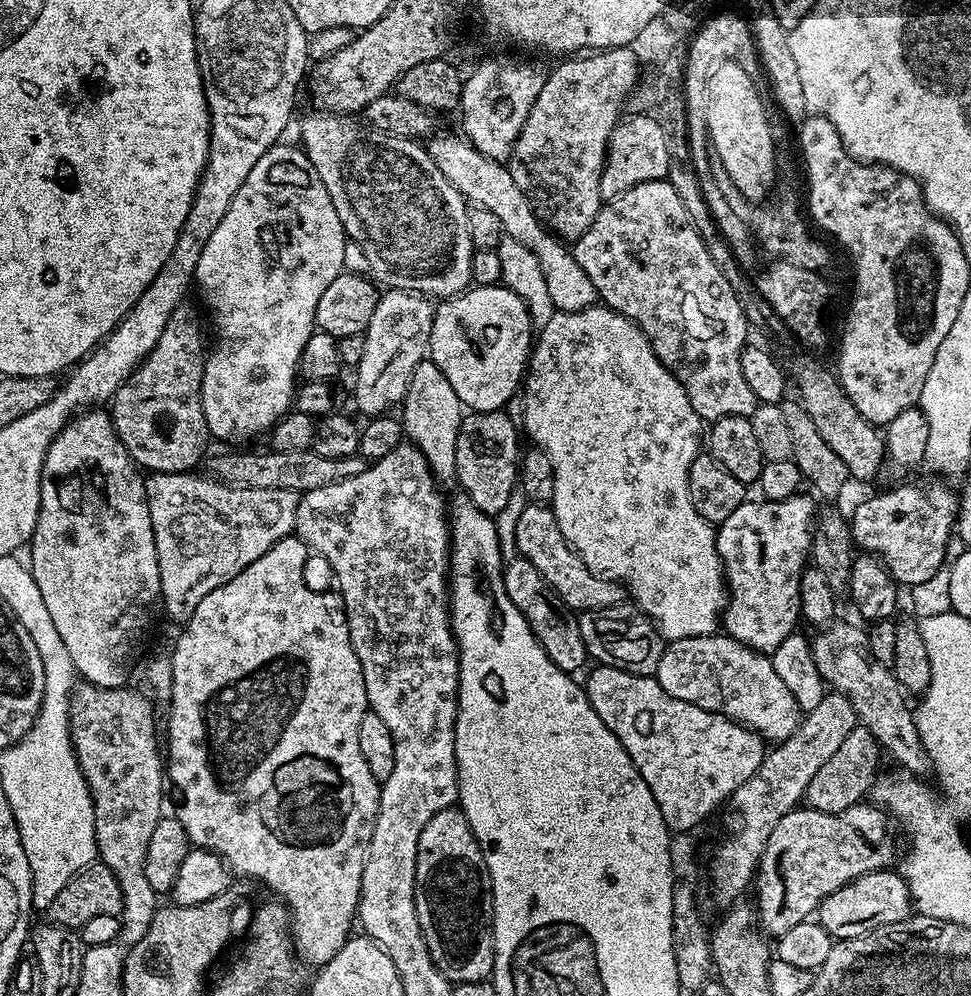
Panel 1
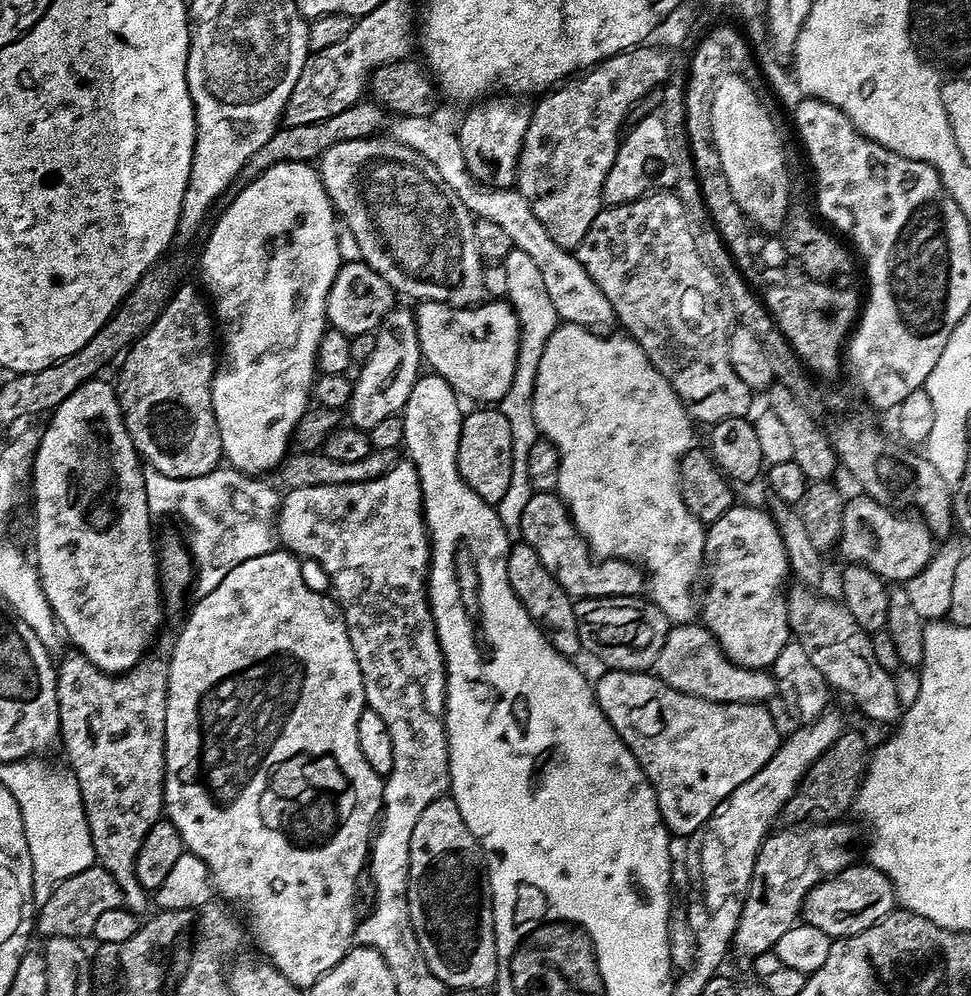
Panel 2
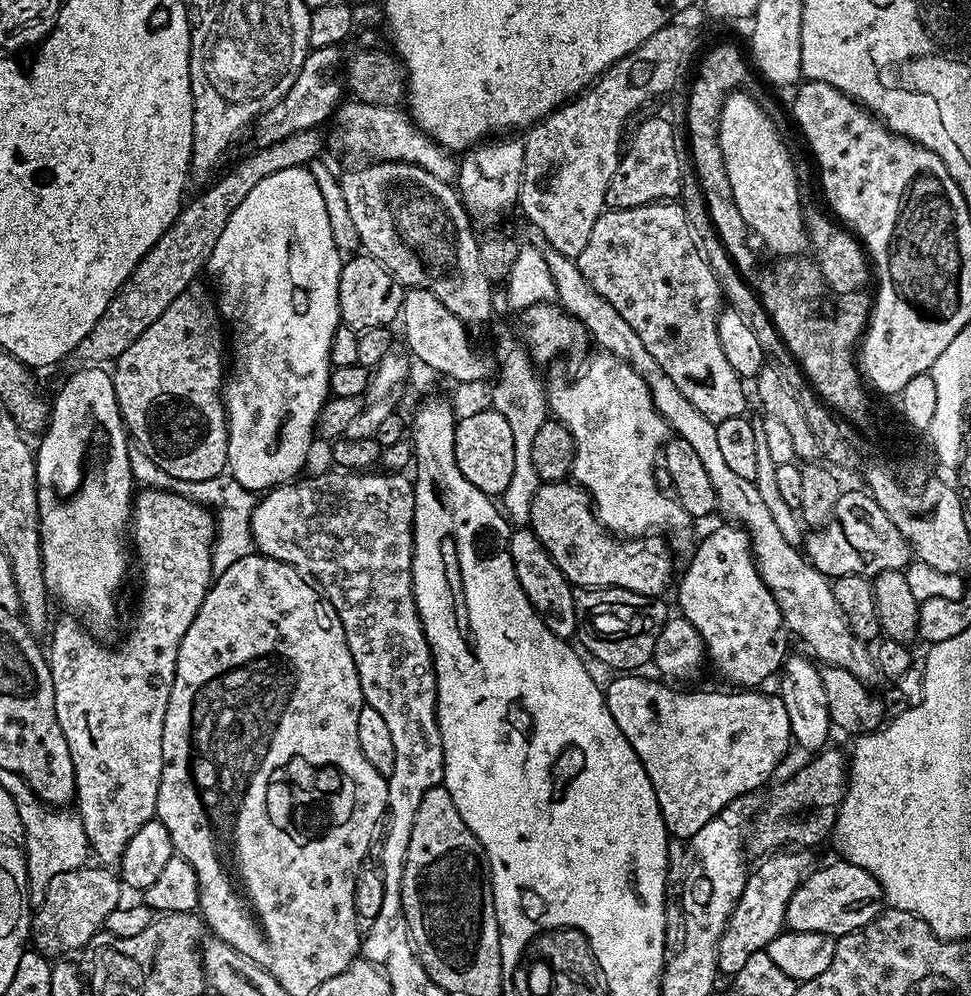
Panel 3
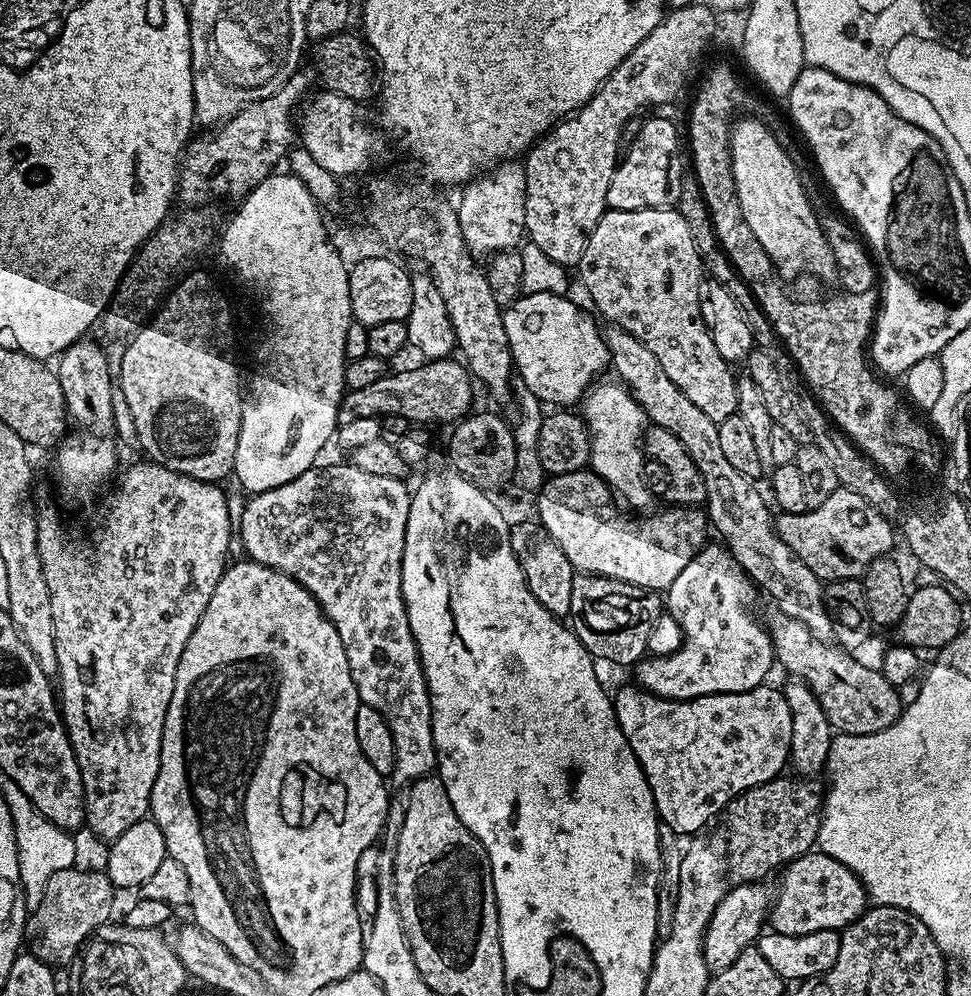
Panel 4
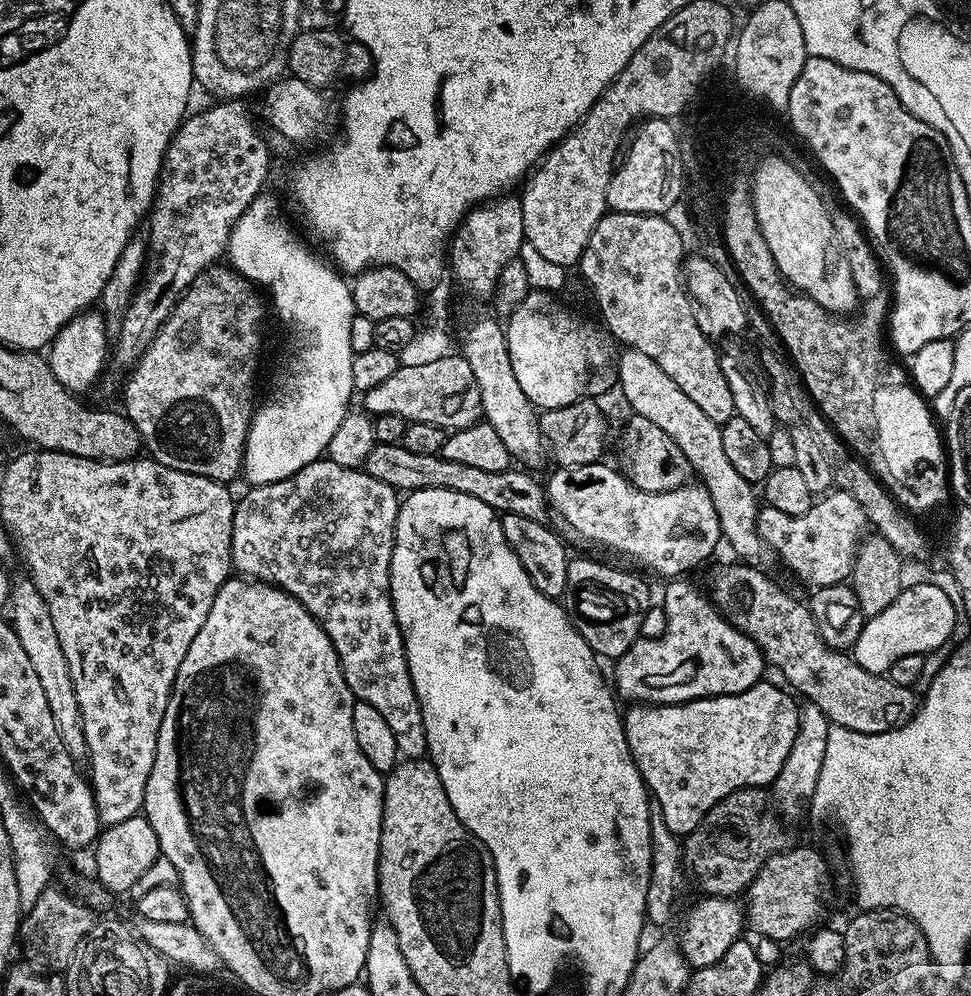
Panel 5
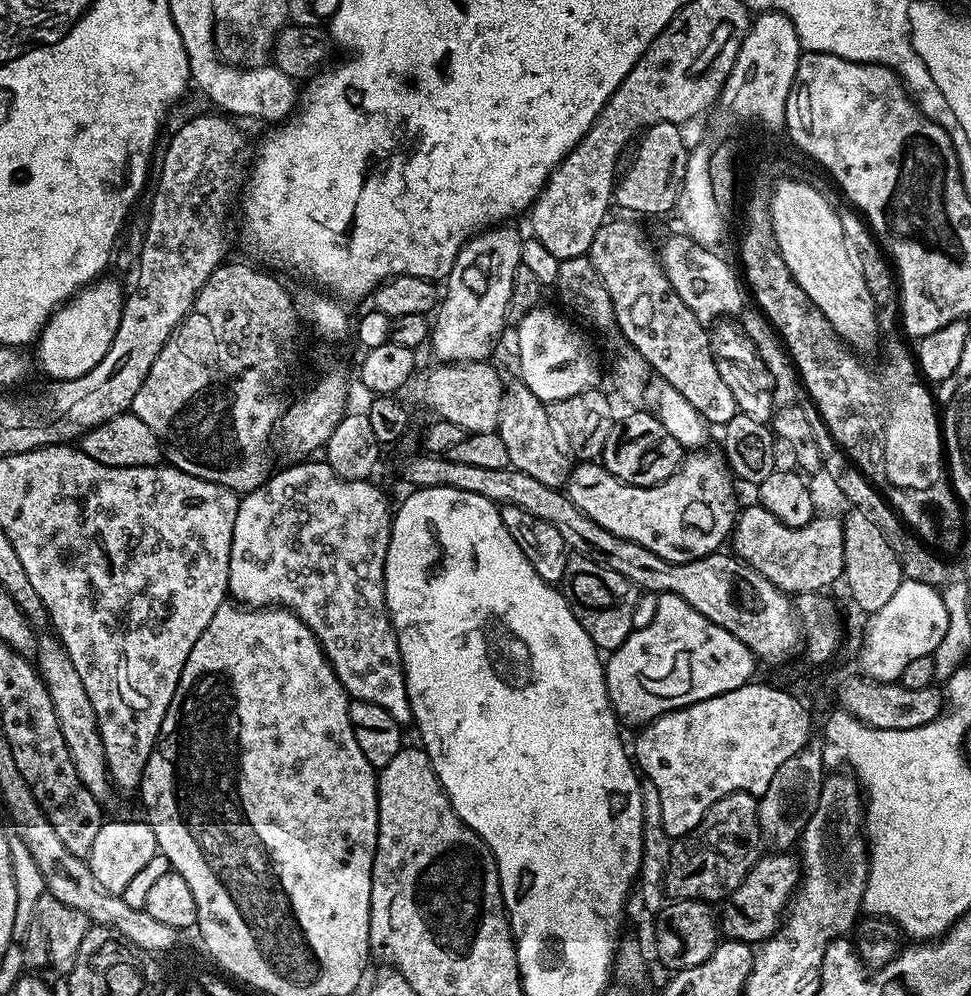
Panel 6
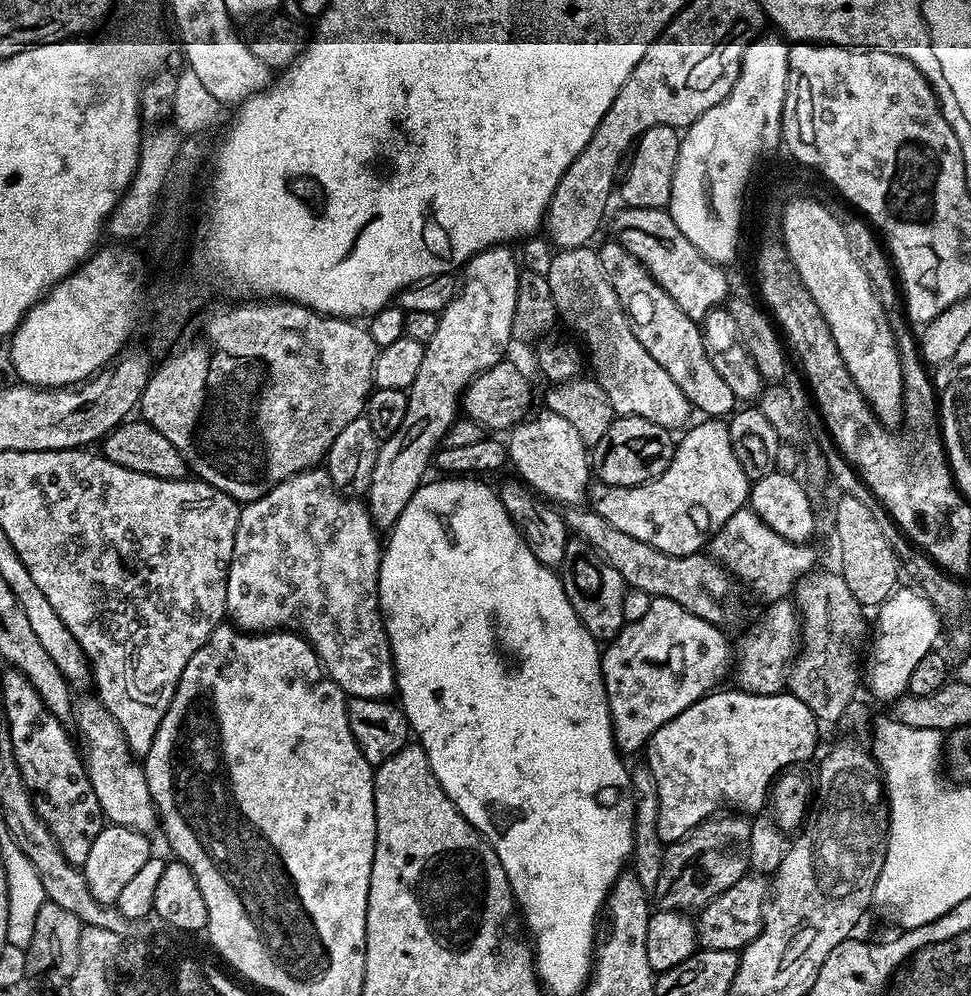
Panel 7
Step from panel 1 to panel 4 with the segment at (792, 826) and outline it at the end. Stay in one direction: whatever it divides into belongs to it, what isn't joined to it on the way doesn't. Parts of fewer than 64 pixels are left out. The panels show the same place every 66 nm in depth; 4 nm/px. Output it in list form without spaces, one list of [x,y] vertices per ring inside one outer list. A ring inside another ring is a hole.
[[[753,882],[729,887],[722,902],[718,902],[708,929],[704,931],[704,961],[709,973],[726,970],[726,966],[730,966],[734,958],[742,954],[742,950],[753,947],[760,939],[770,916],[770,896],[768,900],[768,892],[764,886],[763,883]]]

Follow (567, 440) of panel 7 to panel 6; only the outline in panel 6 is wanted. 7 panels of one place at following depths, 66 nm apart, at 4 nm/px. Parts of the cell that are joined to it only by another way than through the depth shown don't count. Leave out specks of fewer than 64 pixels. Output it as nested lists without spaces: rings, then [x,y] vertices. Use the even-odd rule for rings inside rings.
[[[520,378],[509,379],[505,383],[498,431],[502,442],[506,442],[506,454],[511,467],[517,468],[522,474],[530,474],[530,478],[551,488],[563,489],[567,485],[568,475],[574,467],[573,461],[558,439],[546,404],[535,397]]]

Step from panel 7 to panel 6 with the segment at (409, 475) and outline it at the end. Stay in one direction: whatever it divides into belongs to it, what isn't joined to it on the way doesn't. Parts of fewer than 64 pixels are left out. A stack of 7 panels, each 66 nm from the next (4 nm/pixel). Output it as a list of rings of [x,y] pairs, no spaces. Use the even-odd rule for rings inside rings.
[[[512,226],[485,228],[458,250],[458,258],[448,271],[442,299],[430,324],[430,349],[437,361],[450,364],[484,362],[495,350],[504,332],[504,319],[510,316],[508,307],[514,290],[514,274],[522,254],[521,234],[508,227]]]

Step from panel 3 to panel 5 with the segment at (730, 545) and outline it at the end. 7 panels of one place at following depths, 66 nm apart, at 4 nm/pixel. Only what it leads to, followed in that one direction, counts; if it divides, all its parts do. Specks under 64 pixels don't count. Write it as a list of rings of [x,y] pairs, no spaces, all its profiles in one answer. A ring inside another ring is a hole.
[[[672,578],[667,581],[668,584],[664,588],[664,601],[662,607],[666,614],[666,630],[657,638],[657,640],[639,639],[634,642],[634,646],[630,646],[630,650],[626,650],[626,654],[622,654],[619,660],[615,661],[616,668],[616,684],[614,680],[614,692],[621,701],[635,702],[638,704],[685,704],[687,700],[704,700],[708,696],[733,696],[739,692],[750,690],[750,686],[761,683],[760,676],[766,669],[766,661],[764,655],[760,653],[760,647],[752,641],[749,636],[742,634],[742,630],[738,630],[732,624],[728,623],[720,614],[719,608],[712,603],[707,595],[704,596],[688,581],[688,578]]]

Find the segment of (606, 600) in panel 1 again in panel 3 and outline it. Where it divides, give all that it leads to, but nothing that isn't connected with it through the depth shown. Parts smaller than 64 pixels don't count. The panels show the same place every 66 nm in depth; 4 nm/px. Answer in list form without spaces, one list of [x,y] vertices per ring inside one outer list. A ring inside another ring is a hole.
[[[562,479],[541,483],[530,502],[526,524],[532,529],[538,542],[542,542],[544,549],[552,555],[552,561],[556,563],[558,570],[562,570],[564,577],[577,589],[621,588],[643,596],[663,597],[668,583],[672,580],[672,560],[668,557],[667,546],[660,541],[663,539],[621,538],[609,534],[601,528],[600,521],[596,519],[588,493],[575,482]]]

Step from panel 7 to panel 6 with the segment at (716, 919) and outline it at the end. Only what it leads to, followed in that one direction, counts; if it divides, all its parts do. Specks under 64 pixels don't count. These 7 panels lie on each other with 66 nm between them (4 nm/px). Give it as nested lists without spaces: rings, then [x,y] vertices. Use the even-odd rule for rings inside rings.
[[[792,854],[761,855],[743,882],[723,901],[718,912],[718,928],[727,939],[759,946],[777,932],[782,917],[802,879],[800,861]]]

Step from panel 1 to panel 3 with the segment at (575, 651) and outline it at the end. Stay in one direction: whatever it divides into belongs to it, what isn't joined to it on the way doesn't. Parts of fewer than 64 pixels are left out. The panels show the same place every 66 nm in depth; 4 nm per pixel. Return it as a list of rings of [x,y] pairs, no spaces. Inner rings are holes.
[[[527,526],[520,528],[511,533],[508,537],[508,553],[514,564],[514,574],[517,582],[522,586],[530,606],[539,616],[544,619],[544,625],[559,640],[571,641],[576,636],[576,607],[574,598],[576,592],[574,586],[558,570],[558,566],[552,561],[552,555],[544,549],[542,542]]]

